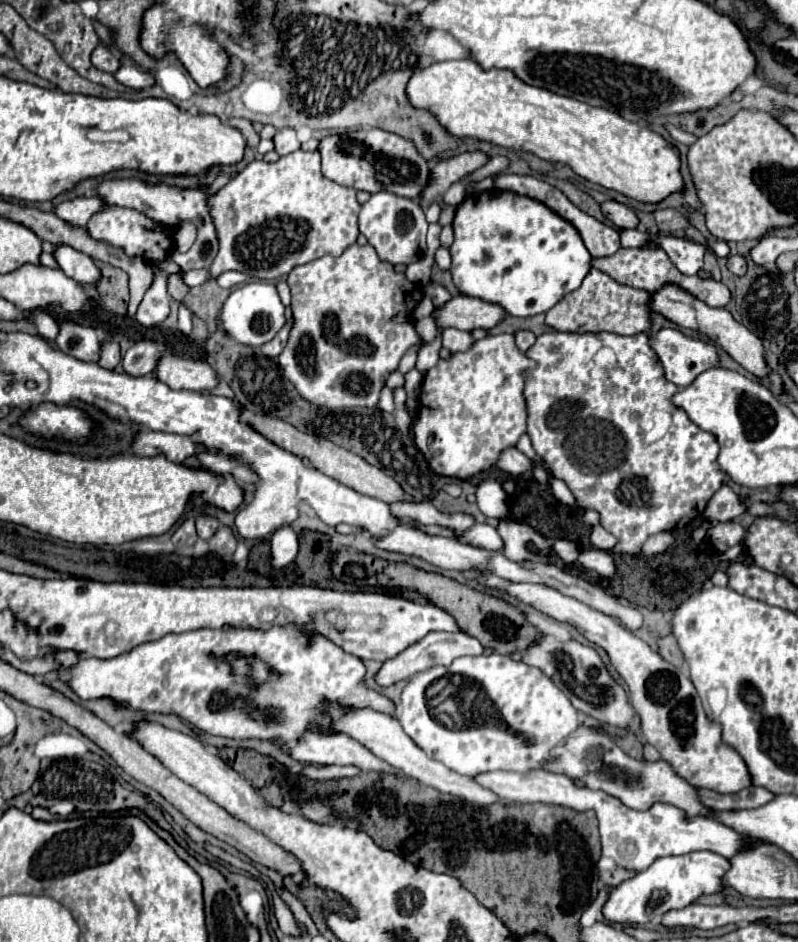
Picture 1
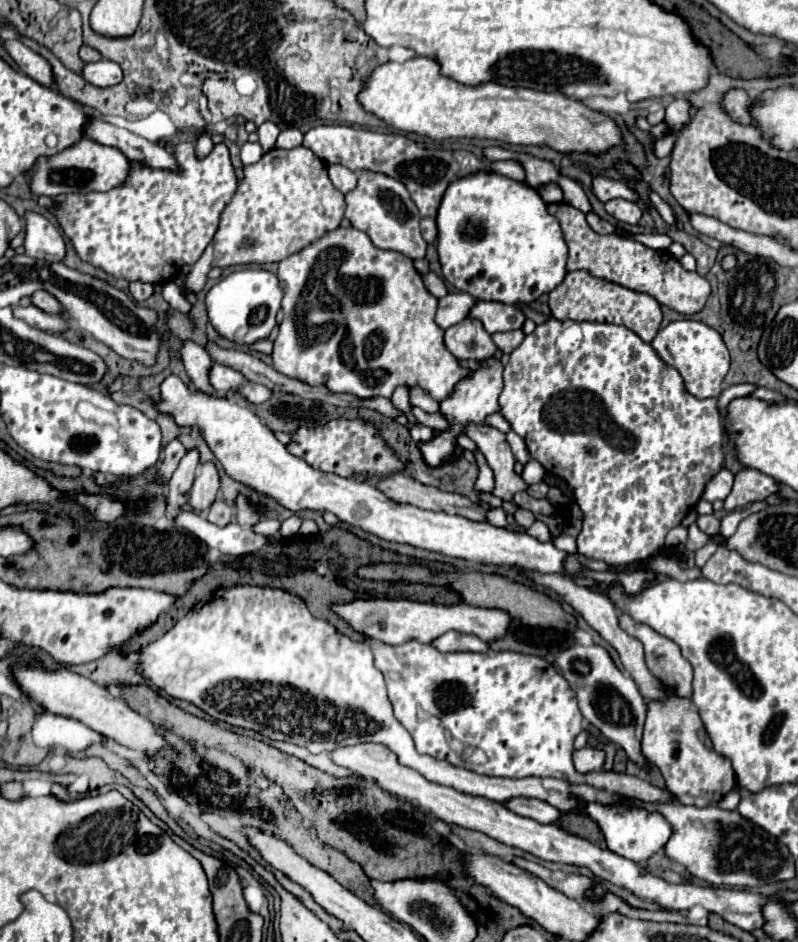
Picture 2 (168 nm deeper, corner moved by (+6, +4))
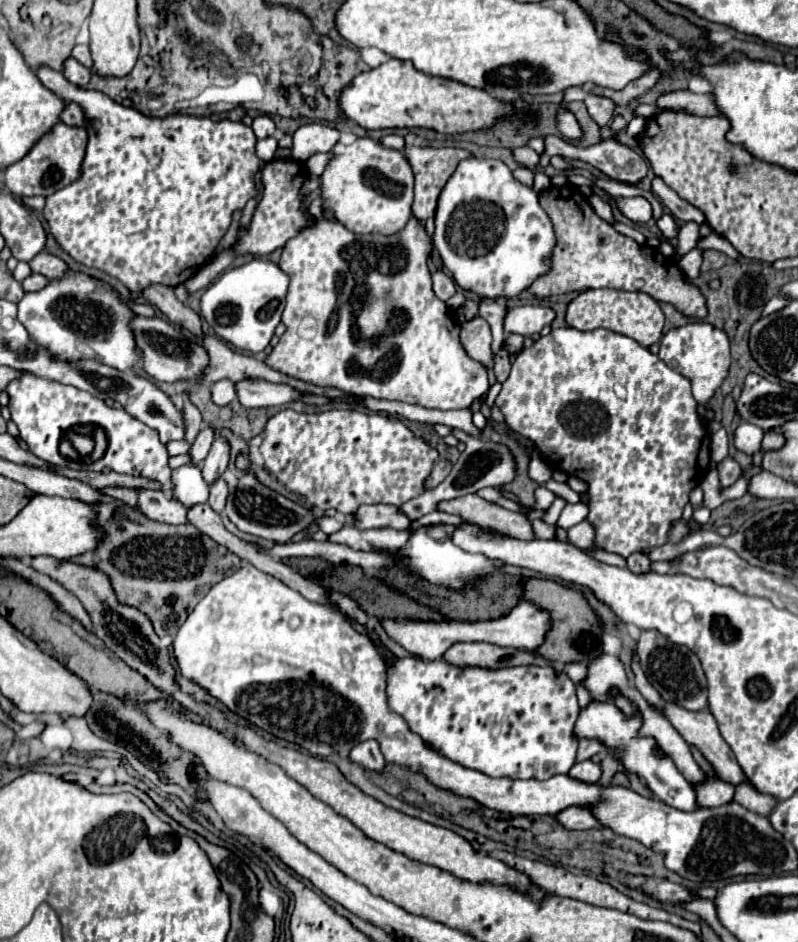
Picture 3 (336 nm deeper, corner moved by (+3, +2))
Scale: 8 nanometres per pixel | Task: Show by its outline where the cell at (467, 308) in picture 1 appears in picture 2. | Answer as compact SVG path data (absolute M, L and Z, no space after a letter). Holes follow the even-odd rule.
M485 300L475 302L475 306L469 310L469 318L481 320L483 328L489 334L517 330L525 322L525 314L515 306L503 302L485 302Z

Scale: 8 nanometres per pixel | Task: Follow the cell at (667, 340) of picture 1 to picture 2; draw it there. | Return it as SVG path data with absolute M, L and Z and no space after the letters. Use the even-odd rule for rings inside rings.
M677 320L667 324L665 328L661 328L657 332L657 336L653 338L651 346L655 348L655 352L661 356L661 360L669 366L673 366L683 382L685 388L697 396L697 398L717 398L721 394L721 382L729 370L729 352L721 340L721 336L705 326L703 322L695 322L695 320Z

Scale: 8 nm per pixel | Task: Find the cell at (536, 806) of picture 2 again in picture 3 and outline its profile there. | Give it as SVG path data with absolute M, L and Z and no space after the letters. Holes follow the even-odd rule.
M570 806L556 814L556 820L572 830L588 830L588 828L600 828L600 822L592 814L592 808L588 806Z

